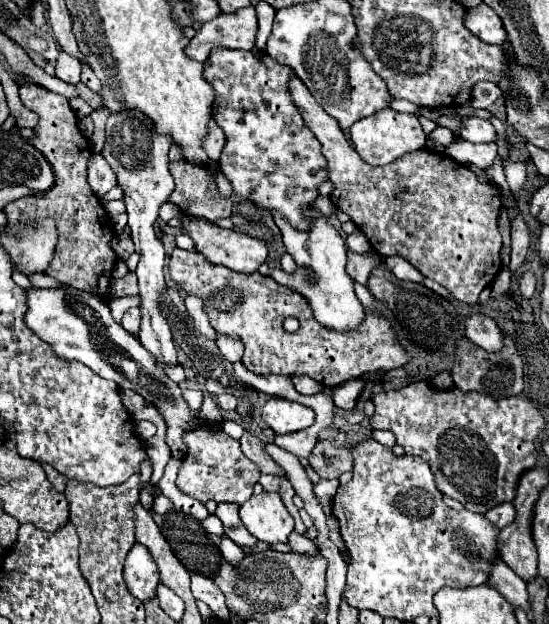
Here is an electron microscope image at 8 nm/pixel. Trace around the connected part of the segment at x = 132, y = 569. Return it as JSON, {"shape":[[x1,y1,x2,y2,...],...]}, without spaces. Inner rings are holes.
{"shape":[[133,546,131,554,127,554,125,562,125,584,131,596,139,598,141,602,147,602,155,598,155,586,159,582,159,572,155,570,155,562,147,550,141,546]]}

